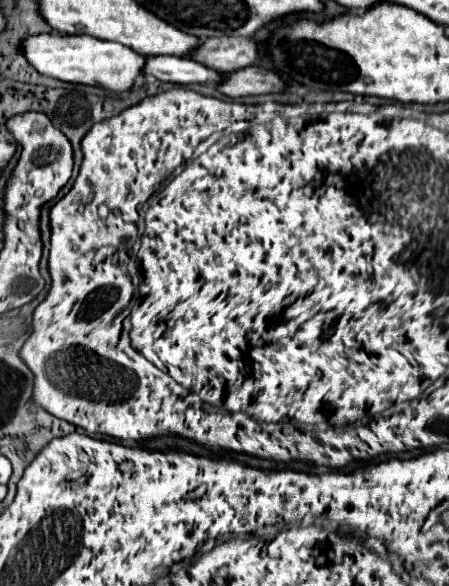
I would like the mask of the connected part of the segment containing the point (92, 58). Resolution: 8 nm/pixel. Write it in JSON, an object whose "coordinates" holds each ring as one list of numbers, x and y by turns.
{"coordinates":[[43,32,37,36,29,36,29,40,21,44,21,54,43,76,51,76,63,82,99,86,111,92,129,90,145,64,145,56,139,56,131,48,125,48,117,42,95,40,89,34,81,34,81,36,63,34,61,36,57,32,49,32,49,34]]}

